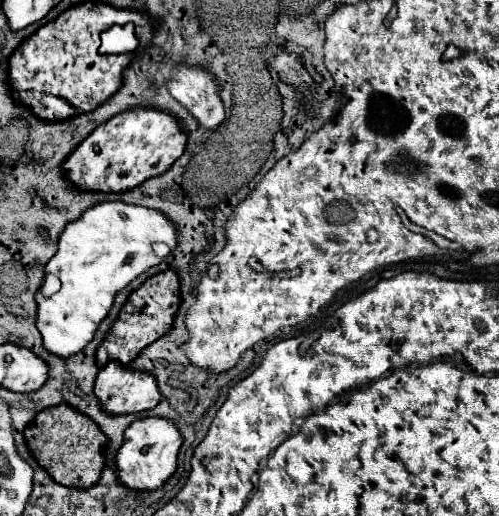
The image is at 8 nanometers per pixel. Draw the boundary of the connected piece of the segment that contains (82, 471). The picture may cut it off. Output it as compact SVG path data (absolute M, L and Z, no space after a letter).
M62 403L38 413L38 417L34 417L24 429L24 439L38 465L44 467L56 483L76 489L88 489L98 483L104 467L102 447L106 445L106 435L94 425L94 421L88 421L86 415L70 409L70 405Z

